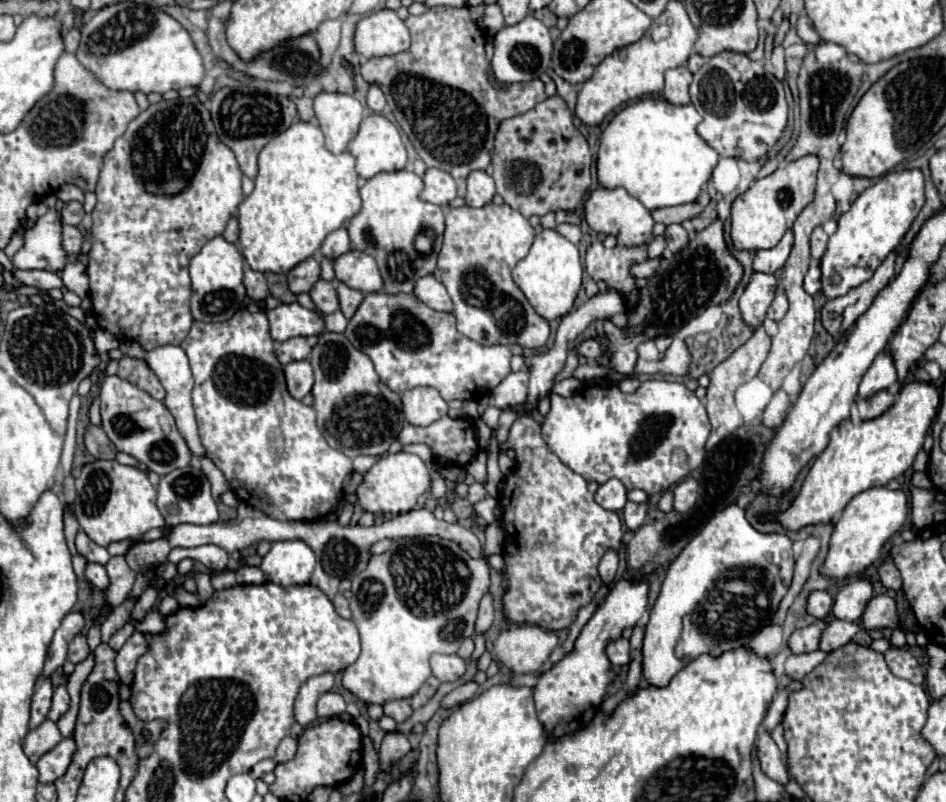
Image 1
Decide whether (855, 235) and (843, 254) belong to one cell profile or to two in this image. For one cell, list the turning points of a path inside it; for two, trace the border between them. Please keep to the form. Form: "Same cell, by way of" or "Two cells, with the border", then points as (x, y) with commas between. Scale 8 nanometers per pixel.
Same cell, by way of (854, 241)

